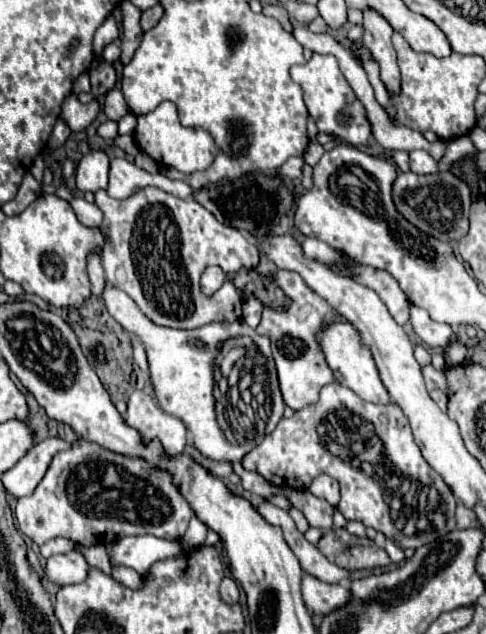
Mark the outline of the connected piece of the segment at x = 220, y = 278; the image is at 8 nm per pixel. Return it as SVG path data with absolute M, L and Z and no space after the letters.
M209 267L209 269L205 269L205 273L201 277L201 287L207 295L211 295L223 285L223 281L225 281L223 271L219 267Z

